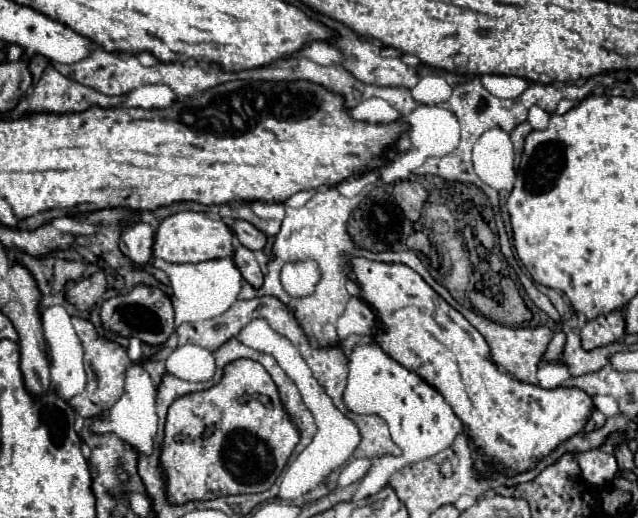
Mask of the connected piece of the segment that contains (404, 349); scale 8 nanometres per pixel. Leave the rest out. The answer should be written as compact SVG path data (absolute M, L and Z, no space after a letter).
M353 258L351 262L355 280L361 288L361 296L365 302L369 302L377 314L381 314L381 328L383 334L375 338L375 342L397 362L401 362L405 368L413 370L415 374L421 374L433 388L437 388L443 398L449 402L453 412L461 418L463 426L467 428L473 444L477 450L483 450L495 458L501 460L493 462L491 468L505 472L509 476L517 472L525 472L535 466L535 462L549 452L553 452L559 444L569 440L573 434L581 432L587 420L591 418L593 410L593 398L583 392L581 388L555 388L545 390L537 384L521 382L511 378L509 374L501 372L489 358L489 346L485 338L479 334L475 326L469 324L469 320L459 314L455 308L451 308L415 270L403 264L383 264L383 262L371 262L367 258Z

